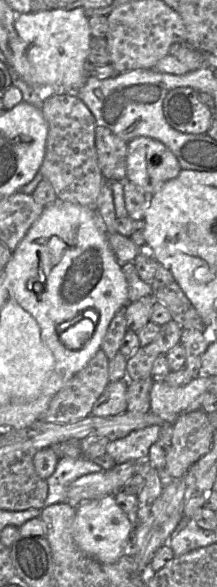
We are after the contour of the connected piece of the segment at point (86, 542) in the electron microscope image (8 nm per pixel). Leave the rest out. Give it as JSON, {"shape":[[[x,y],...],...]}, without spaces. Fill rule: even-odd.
{"shape":[[[114,494],[85,501],[76,508],[74,541],[85,554],[102,563],[115,563],[129,551],[134,529],[135,525],[117,504]]]}

